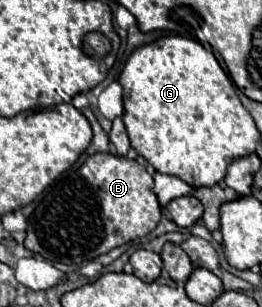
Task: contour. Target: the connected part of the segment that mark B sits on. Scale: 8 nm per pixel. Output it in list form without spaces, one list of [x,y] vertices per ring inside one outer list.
[[[93,154],[85,160],[81,168],[59,176],[41,194],[37,208],[33,210],[29,218],[25,248],[35,254],[41,254],[45,260],[75,266],[87,260],[95,260],[97,256],[107,254],[109,250],[129,240],[149,234],[157,226],[159,218],[161,218],[161,208],[153,192],[153,176],[147,172],[147,168],[139,160],[113,156],[113,154]]]

